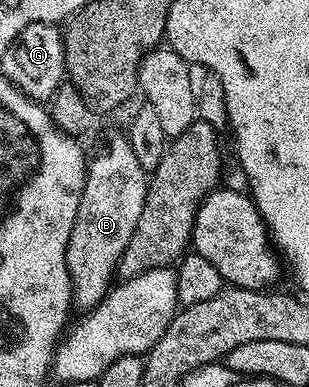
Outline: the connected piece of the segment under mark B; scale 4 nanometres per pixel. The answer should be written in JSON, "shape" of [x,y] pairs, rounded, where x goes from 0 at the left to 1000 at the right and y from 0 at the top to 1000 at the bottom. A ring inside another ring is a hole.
{"shape":[[[408,346],[353,351],[346,372],[307,403],[291,403],[282,463],[269,473],[262,519],[249,530],[249,561],[236,571],[236,602],[223,602],[217,636],[217,693],[230,729],[230,770],[243,793],[298,798],[317,791],[362,744],[359,718],[375,718],[392,654],[405,633],[417,633],[417,612],[430,612],[430,592],[443,592],[443,561],[456,561],[456,540],[469,540],[479,460],[482,444],[443,416]]]}

